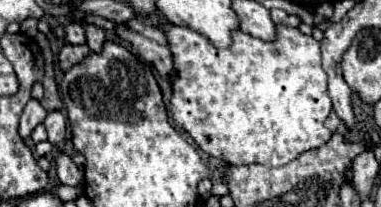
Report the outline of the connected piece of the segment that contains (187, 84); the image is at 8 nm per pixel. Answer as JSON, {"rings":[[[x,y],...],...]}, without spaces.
{"rings":[[[165,25],[161,29],[167,33],[175,71],[179,71],[171,79],[173,119],[211,157],[223,159],[229,165],[261,163],[267,167],[281,167],[293,161],[299,153],[317,149],[331,139],[333,133],[325,129],[325,119],[331,113],[327,73],[321,67],[321,43],[313,37],[303,35],[299,29],[277,25],[279,39],[273,43],[235,31],[231,47],[215,49],[207,37],[187,27]]]}

